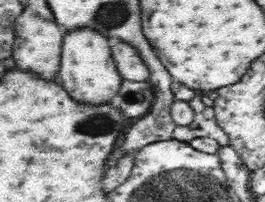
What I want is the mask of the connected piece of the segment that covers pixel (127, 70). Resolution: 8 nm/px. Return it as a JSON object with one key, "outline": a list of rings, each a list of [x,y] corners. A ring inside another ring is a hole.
{"outline":[[[112,42],[111,52],[118,73],[122,80],[133,81],[135,83],[148,82],[150,79],[149,71],[145,63],[139,59],[137,51],[127,43]]]}

